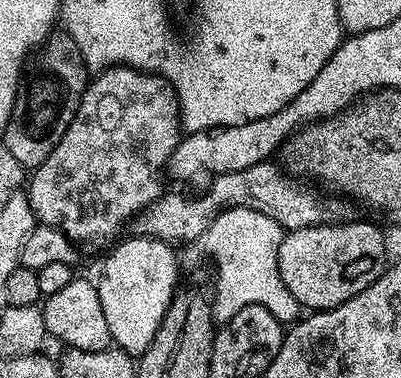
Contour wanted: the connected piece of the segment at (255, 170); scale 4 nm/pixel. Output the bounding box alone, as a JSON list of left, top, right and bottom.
[134,161,333,244]

